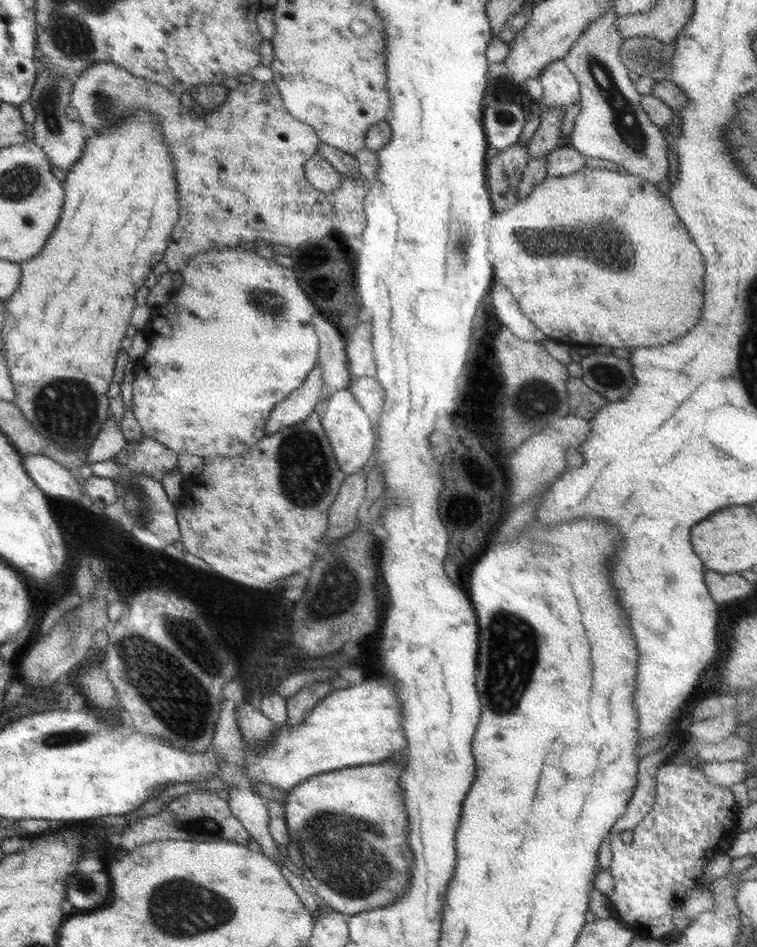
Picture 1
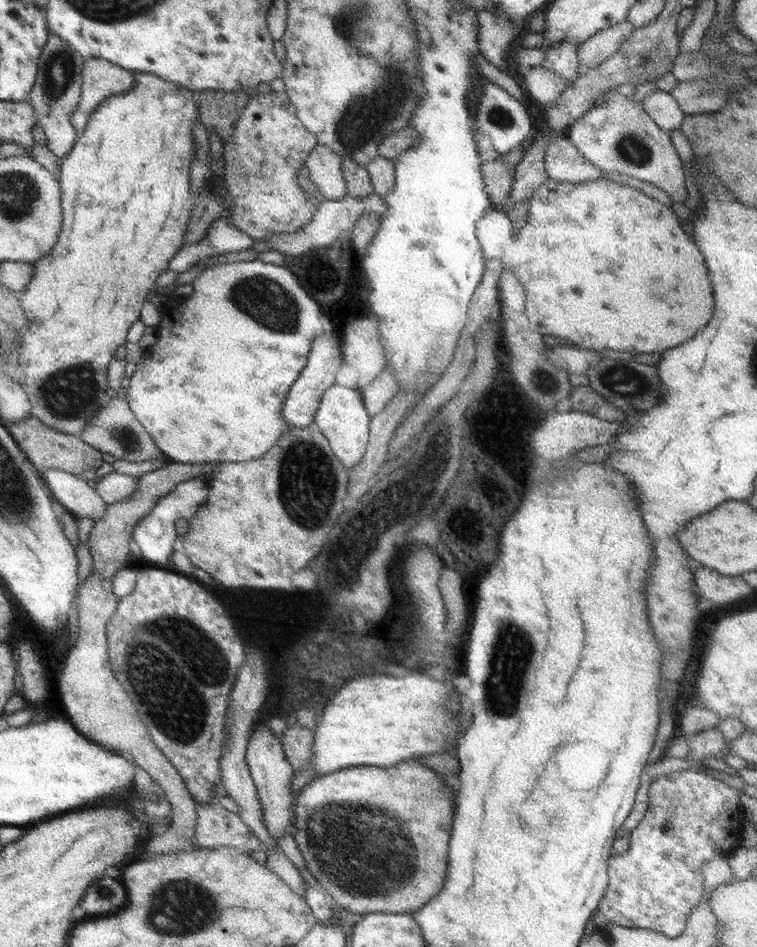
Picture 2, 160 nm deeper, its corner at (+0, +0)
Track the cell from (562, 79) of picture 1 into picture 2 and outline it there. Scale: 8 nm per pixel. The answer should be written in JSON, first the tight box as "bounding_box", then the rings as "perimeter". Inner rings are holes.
{"bounding_box":[541,41,581,84],"perimeter":[[[559,41],[543,51],[541,66],[563,77],[567,84],[571,84],[581,74],[576,64],[576,46],[572,42]]]}

